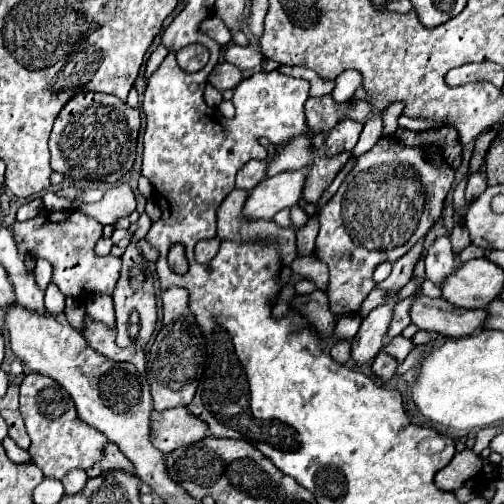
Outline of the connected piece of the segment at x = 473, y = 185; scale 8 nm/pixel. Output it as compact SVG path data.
M470 176L468 188L466 188L466 200L474 200L478 198L478 194L482 194L482 190L486 190L486 176Z

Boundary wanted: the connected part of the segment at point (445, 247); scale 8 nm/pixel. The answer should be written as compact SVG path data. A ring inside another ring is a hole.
M448 236L436 238L436 242L428 248L424 262L426 262L426 278L440 288L440 284L456 270L450 238Z

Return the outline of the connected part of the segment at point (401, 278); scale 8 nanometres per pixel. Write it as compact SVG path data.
M422 242L413 246L402 258L398 258L392 264L393 268L388 278L376 284L376 288L380 288L380 290L390 290L392 288L400 290L406 286L406 282L413 276L414 264L418 262L420 254L422 254Z

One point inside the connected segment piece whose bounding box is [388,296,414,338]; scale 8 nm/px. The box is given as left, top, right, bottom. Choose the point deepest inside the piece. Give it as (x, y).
(401, 319)

